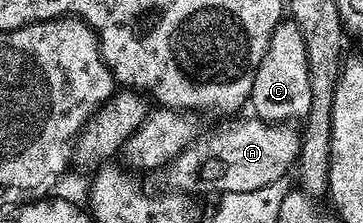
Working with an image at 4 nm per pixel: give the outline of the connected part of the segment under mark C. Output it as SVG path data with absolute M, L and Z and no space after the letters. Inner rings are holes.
M283 19L274 30L274 38L270 41L268 51L256 71L256 79L252 83L252 91L248 102L253 116L271 123L290 123L297 119L305 119L312 107L312 87L308 83L308 55L304 47L304 35L300 35L300 27L289 19Z

